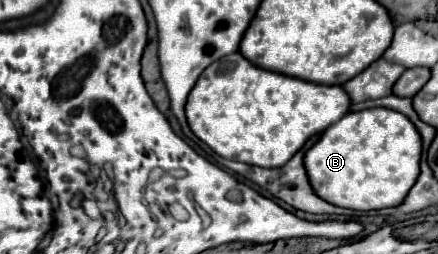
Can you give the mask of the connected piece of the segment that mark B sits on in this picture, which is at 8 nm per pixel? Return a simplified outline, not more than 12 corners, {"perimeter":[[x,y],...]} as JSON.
{"perimeter":[[374,107],[330,125],[304,165],[346,209],[396,207],[422,137]]}

